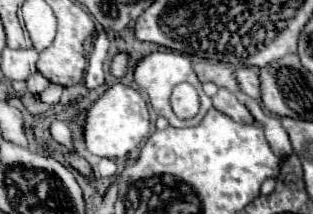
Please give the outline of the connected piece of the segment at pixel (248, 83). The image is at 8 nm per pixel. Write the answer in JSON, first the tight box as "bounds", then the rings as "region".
{"bounds":[235,68,261,100],"region":[[[239,68],[239,70],[235,70],[235,74],[237,74],[241,90],[247,96],[251,96],[251,98],[261,100],[261,94],[259,94],[259,74],[253,68]]]}

